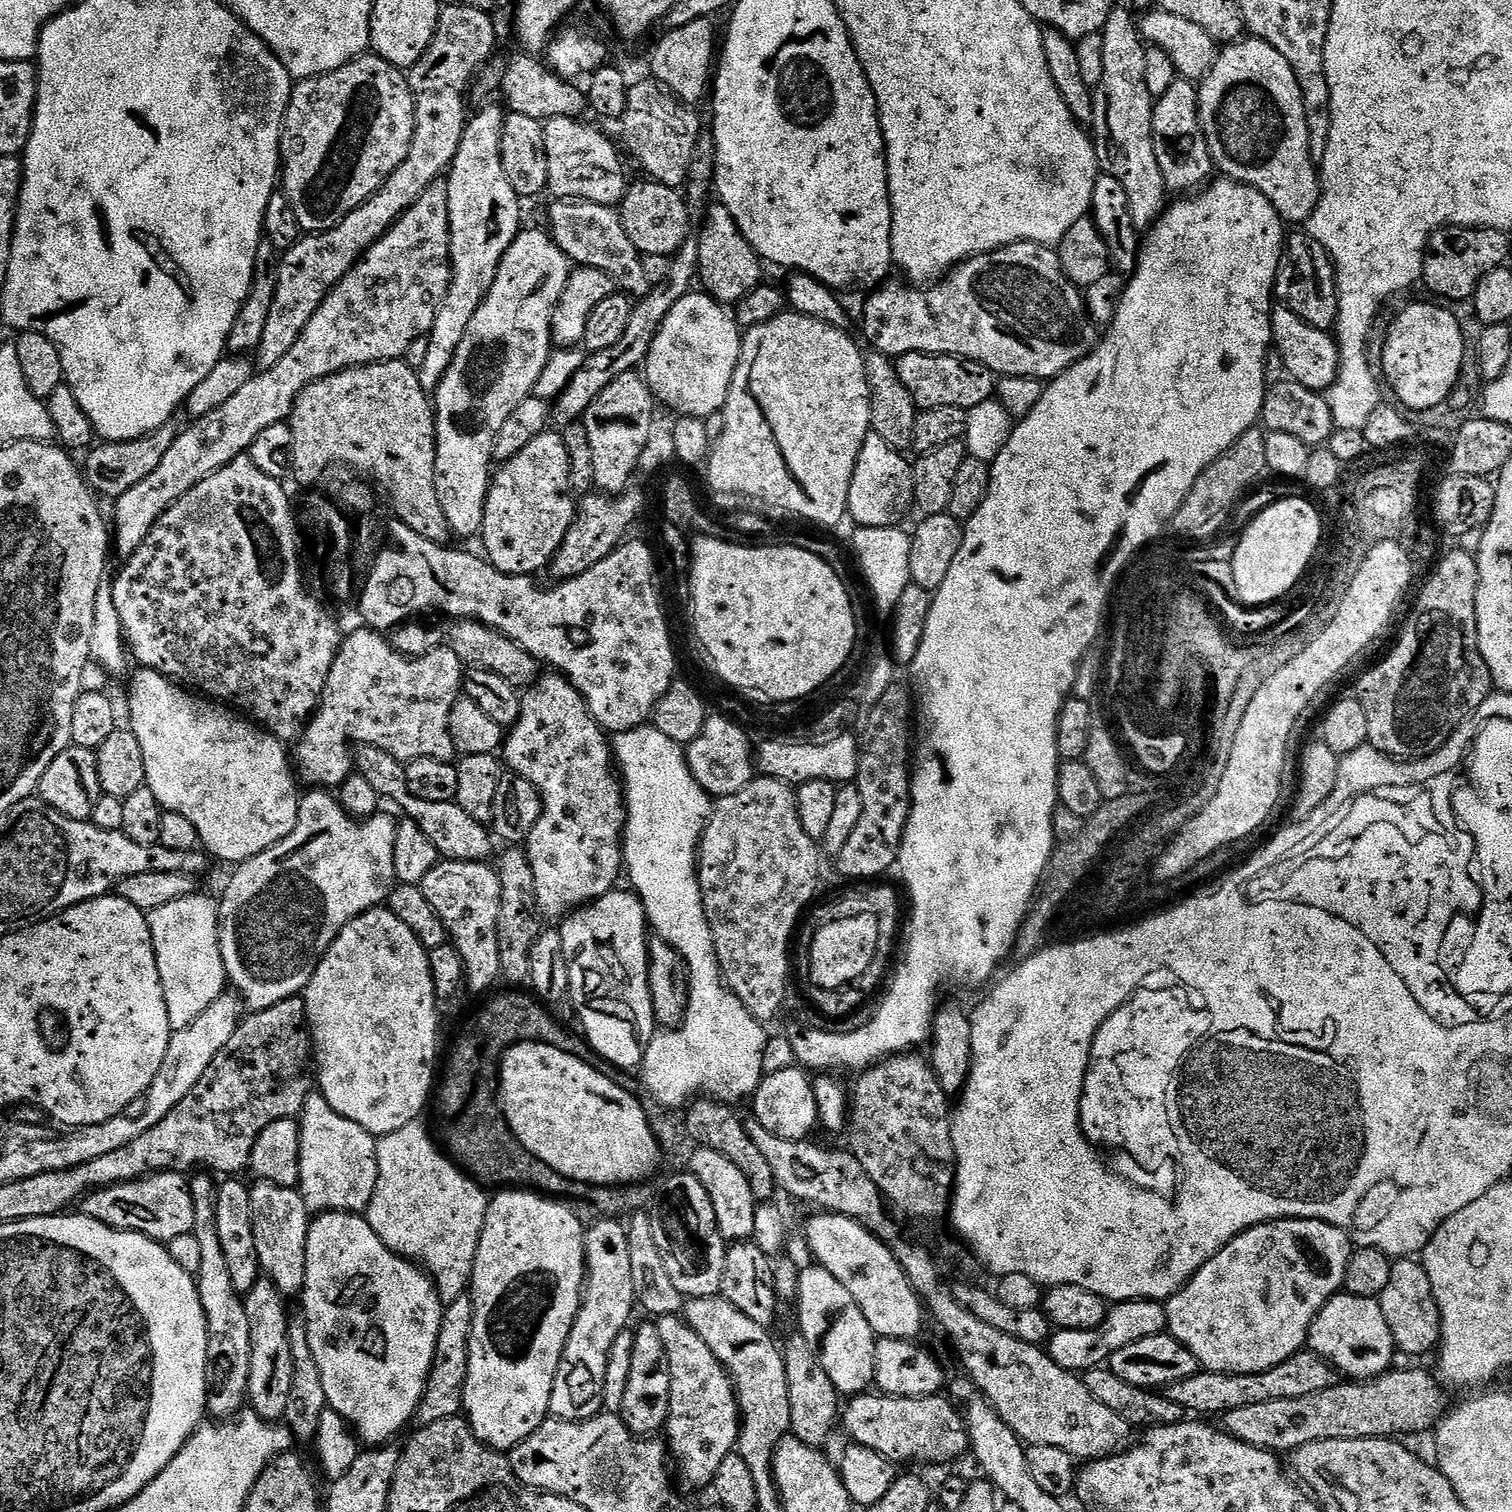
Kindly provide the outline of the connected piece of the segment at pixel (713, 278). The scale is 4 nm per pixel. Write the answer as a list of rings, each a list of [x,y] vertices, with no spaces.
[[[709,203],[706,211],[708,213],[704,216],[704,225],[701,226],[700,236],[696,240],[700,267],[698,280],[701,285],[704,283],[703,291],[716,299],[718,304],[735,306],[762,282],[762,261],[742,234],[738,222],[734,222],[734,214],[730,214],[724,204]]]

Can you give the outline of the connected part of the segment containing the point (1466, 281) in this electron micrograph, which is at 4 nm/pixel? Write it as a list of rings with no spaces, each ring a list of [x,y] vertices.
[[[1442,228],[1432,233],[1424,253],[1423,283],[1428,283],[1429,290],[1436,296],[1445,296],[1448,300],[1454,300],[1453,302],[1471,301],[1475,297],[1478,282],[1482,282],[1486,274],[1507,261],[1504,259],[1508,256],[1508,238],[1508,232],[1499,232],[1493,228]]]

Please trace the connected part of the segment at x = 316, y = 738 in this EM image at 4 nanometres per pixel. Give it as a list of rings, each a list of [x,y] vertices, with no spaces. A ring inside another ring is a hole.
[[[360,626],[357,632],[352,632],[349,636],[347,633],[347,635],[343,637],[339,654],[334,658],[334,666],[330,666],[330,674],[326,678],[324,693],[320,696],[320,704],[317,706],[314,715],[312,715],[312,719],[309,720],[308,727],[305,728],[304,733],[302,733],[298,743],[295,745],[295,748],[297,748],[296,756],[294,752],[294,768],[298,773],[299,783],[301,785],[308,784],[304,786],[312,790],[339,789],[344,780],[354,772],[352,761],[353,749],[350,747],[351,744],[369,744],[370,746],[380,747],[382,750],[388,751],[394,758],[403,762],[417,760],[418,758],[426,758],[427,756],[433,756],[439,760],[447,760],[449,762],[455,761],[458,753],[454,746],[454,742],[450,738],[450,730],[448,727],[450,726],[450,710],[454,710],[454,702],[460,699],[462,695],[465,671],[466,667],[462,661],[459,660],[452,647],[449,646],[442,646],[430,654],[413,658],[411,656],[404,656],[401,652],[397,652],[381,633],[374,632],[367,626]]]

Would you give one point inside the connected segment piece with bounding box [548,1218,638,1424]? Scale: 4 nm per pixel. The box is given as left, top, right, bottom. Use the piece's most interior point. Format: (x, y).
(609, 1295)

